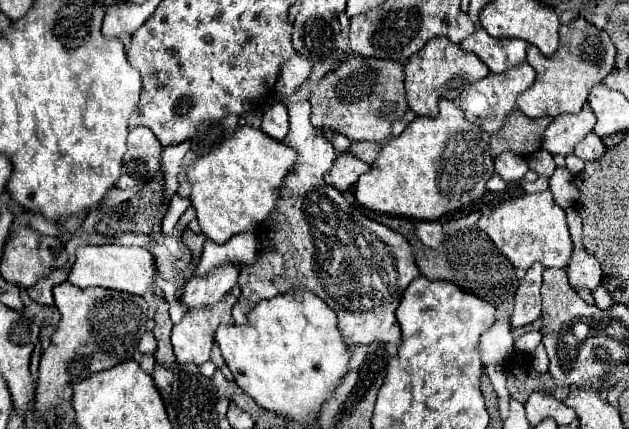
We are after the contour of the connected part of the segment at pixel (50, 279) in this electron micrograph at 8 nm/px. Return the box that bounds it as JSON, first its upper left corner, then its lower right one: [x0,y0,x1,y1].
[29,266,67,304]

